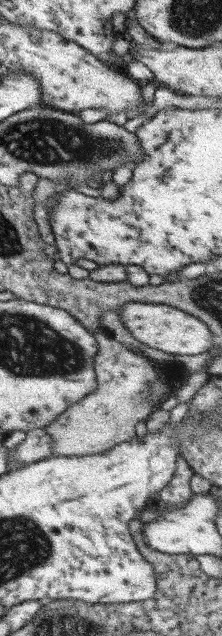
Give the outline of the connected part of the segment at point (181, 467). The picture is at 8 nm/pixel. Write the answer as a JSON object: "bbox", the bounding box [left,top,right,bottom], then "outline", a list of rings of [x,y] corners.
{"bbox":[159,455,194,508],"outline":[[[180,455],[176,461],[175,475],[171,483],[159,492],[159,498],[174,508],[188,503],[189,499],[194,496],[189,485],[189,481],[193,476],[193,469]]]}

